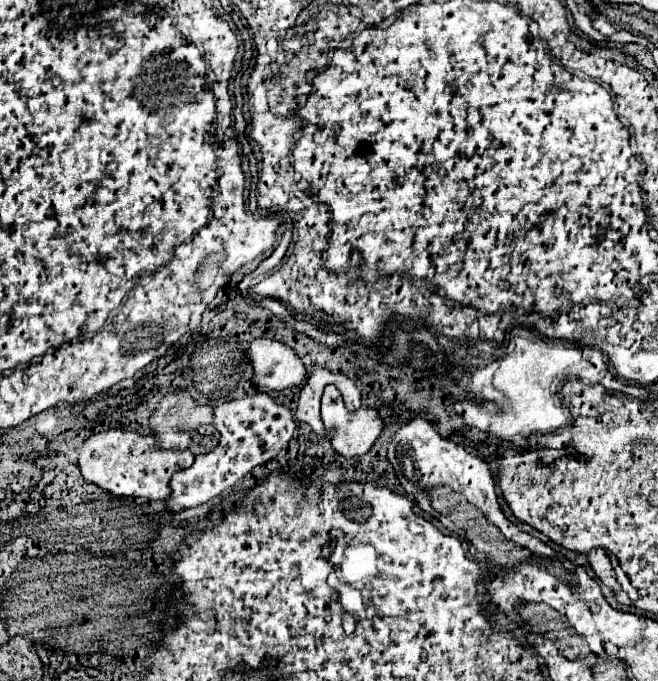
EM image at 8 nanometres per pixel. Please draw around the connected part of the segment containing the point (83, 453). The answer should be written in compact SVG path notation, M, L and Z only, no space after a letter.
M104 430L92 434L80 448L78 466L88 484L96 484L112 496L142 496L164 500L170 494L170 478L194 462L189 450L158 450L154 436L142 436L134 430Z

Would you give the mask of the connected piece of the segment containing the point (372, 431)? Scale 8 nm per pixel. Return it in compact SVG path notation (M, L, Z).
M326 386L322 402L334 402L334 426L326 426L332 448L346 458L366 454L380 438L384 422L376 408L350 412L336 386Z

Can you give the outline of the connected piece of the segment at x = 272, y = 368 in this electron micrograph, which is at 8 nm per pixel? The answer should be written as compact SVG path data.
M258 338L250 344L248 356L254 366L254 382L266 390L294 388L306 380L302 360L282 342Z

